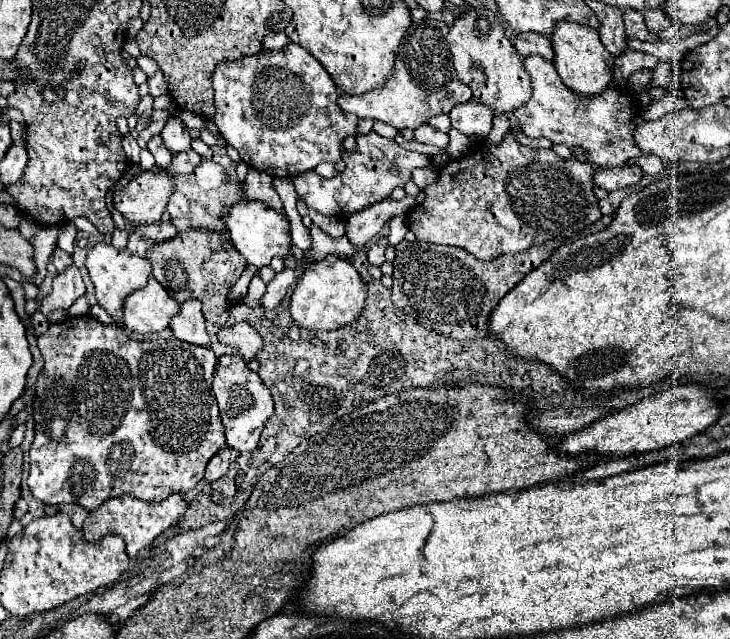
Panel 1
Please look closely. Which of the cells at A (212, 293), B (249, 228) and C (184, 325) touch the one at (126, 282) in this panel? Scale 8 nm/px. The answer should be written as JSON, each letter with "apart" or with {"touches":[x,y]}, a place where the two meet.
{"A":{"touches":[149,264]},"B":"apart","C":"apart"}

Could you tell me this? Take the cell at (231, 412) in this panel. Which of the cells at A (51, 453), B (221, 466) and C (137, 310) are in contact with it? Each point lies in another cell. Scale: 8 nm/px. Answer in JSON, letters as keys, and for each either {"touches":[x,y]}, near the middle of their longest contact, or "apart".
{"A":{"touches":[217,403]},"B":{"touches":[233,448]},"C":"apart"}

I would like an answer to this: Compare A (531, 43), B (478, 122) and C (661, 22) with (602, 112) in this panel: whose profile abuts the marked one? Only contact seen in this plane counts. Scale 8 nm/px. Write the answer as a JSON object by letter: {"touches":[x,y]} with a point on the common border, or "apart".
{"A":{"touches":[538,55]},"B":"apart","C":"apart"}

